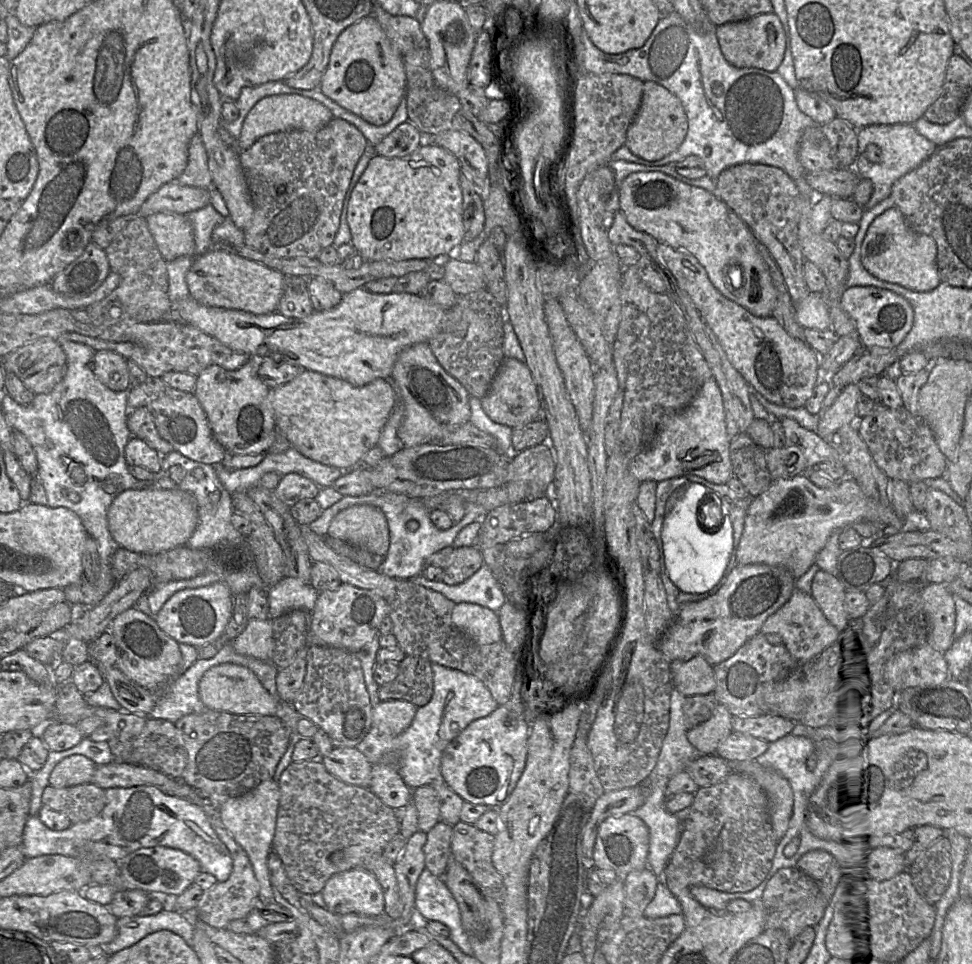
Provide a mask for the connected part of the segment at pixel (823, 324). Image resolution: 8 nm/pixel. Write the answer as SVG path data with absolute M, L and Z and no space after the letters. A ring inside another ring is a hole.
M811 292L801 302L795 304L795 309L797 323L803 328L831 329L829 308L820 293Z

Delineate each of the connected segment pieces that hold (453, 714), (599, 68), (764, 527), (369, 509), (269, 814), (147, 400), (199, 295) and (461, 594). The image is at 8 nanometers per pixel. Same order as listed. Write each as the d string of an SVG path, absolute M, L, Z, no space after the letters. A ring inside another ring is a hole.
M432 663L431 669L433 673L433 695L426 705L417 708L410 726L396 736L384 734L376 726L371 726L362 741L355 746L372 765L390 762L388 756L390 754L397 754L397 762L391 763L396 764L398 773L411 790L424 785L432 785L438 780L444 780L441 775L440 765L446 746L472 721L488 716L499 706L488 688L477 677L437 663Z
M677 12L662 15L645 44L624 53L604 53L591 41L585 29L582 30L581 40L583 43L583 66L586 72L628 74L643 82L653 81L680 99L687 116L688 131L684 141L677 150L666 157L656 161L647 161L635 156L626 145L623 145L614 152L611 160L625 160L645 166L665 166L695 155L703 161L706 174L713 179L717 179L724 169L734 165L765 164L784 170L795 181L802 196L815 200L817 194L805 179L807 171L798 159L798 148L805 129L816 125L816 123L800 111L795 99L795 90L777 71L737 68L731 65L720 49L716 30L697 32Z
M805 474L791 478L772 480L769 488L751 499L747 509L744 529L736 552L738 565L766 564L787 569L795 579L805 574L815 564L819 551L825 546L831 533L837 529L845 529L857 521L867 521L875 526L892 526L898 532L913 532L930 530L930 524L925 512L913 510L904 519L900 519L893 507L883 507L868 498L859 484L850 477L841 481L833 488L820 488L812 483Z
M353 505L338 512L327 535L381 556L387 554L390 542L385 514L372 505Z
M270 779L261 782L255 788L241 795L229 798L217 807L223 825L243 848L250 860L256 880L259 883L258 905L263 903L263 901L271 901L273 899L267 858L272 851L278 804L279 787L273 779Z
M147 377L143 383L128 390L127 405L129 410L148 409L159 435L184 457L212 466L222 463L227 457L227 452L215 440L206 415L193 393L176 390L158 377Z
M214 248L197 256L186 274L189 296L198 303L257 315L277 311L284 291L284 280L285 275L280 271Z
M485 563L471 577L456 585L448 585L443 581L432 581L423 574L402 579L409 579L416 584L439 592L456 604L461 602L474 603L497 612L506 601L493 571Z

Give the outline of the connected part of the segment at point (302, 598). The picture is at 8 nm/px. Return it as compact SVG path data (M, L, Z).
M285 575L274 586L267 588L269 618L275 619L294 609L300 609L304 612L312 612L318 594L319 593L309 582L303 582L300 579Z

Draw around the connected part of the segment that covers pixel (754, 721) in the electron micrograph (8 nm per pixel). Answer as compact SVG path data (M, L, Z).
M777 715L732 716L733 731L750 734L767 742L774 742L791 734L794 725L794 721Z

